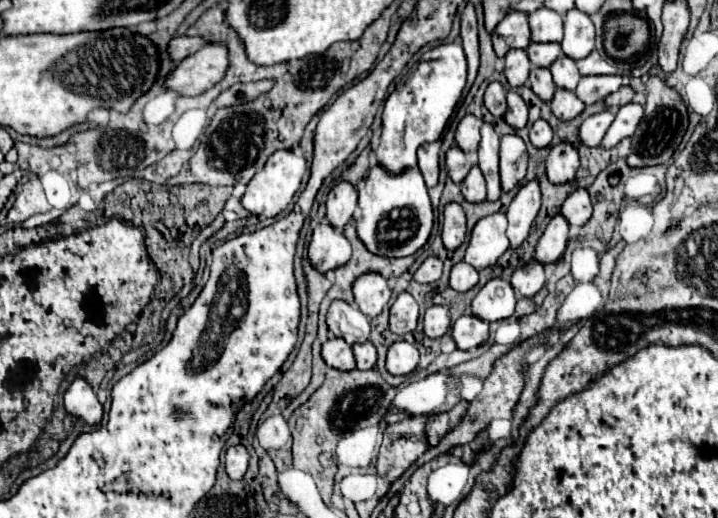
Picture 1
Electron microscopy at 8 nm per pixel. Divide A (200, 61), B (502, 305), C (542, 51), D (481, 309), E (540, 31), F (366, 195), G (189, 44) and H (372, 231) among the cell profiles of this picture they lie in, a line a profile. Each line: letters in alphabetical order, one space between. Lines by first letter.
A
B D
C
E
F H
G

